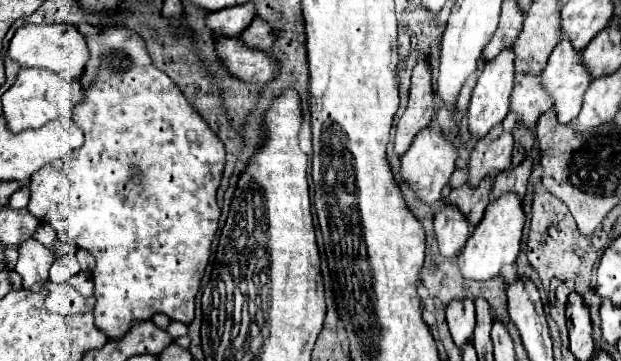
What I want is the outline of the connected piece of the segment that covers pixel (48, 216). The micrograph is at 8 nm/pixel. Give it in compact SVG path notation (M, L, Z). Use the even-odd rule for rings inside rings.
M105 22L99 34L85 36L85 40L99 62L93 78L83 80L83 100L73 112L75 124L85 134L85 144L63 156L63 162L49 164L31 176L31 202L27 208L41 222L53 226L61 242L69 238L77 248L95 256L93 314L97 328L109 338L123 336L131 320L149 320L157 312L191 324L195 296L221 216L215 194L225 166L223 142L185 100L175 82L155 68L145 40L137 32Z

